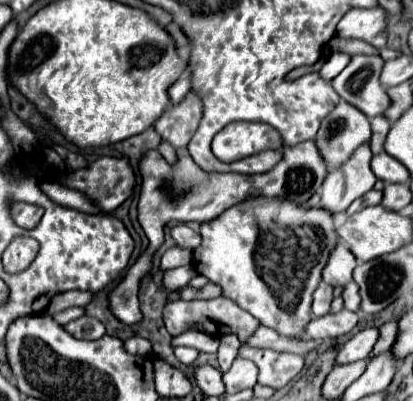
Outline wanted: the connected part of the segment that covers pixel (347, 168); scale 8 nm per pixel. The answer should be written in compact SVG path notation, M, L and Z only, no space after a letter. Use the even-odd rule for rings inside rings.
M370 143L356 149L352 159L344 163L344 167L336 167L336 171L328 171L322 183L322 201L320 207L332 211L334 215L348 209L348 205L370 191L376 183L376 175L370 169Z

